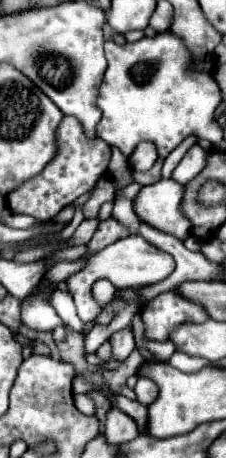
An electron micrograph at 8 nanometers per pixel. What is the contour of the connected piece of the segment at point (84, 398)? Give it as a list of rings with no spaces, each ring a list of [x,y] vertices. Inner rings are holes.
[[[76,394],[74,396],[74,402],[76,402],[76,408],[84,414],[94,414],[94,402],[88,394]]]

